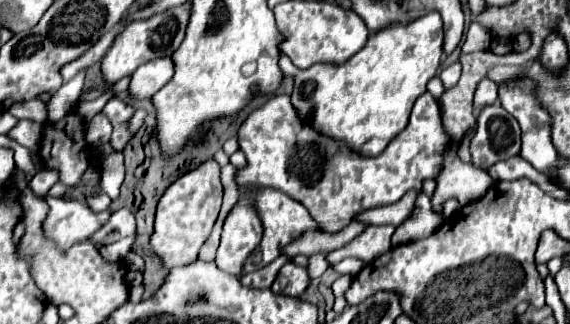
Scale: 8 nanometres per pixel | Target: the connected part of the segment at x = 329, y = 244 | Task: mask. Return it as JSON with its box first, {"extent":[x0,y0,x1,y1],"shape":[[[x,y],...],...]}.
{"extent":[283,221,367,257],"shape":[[[351,221],[343,231],[335,233],[335,235],[327,235],[321,231],[305,231],[303,235],[299,235],[299,239],[295,239],[293,243],[289,243],[287,247],[283,247],[283,255],[287,257],[295,257],[295,255],[313,255],[319,251],[333,251],[339,249],[343,245],[347,245],[349,241],[353,241],[359,233],[363,233],[367,225],[361,221]]]}

